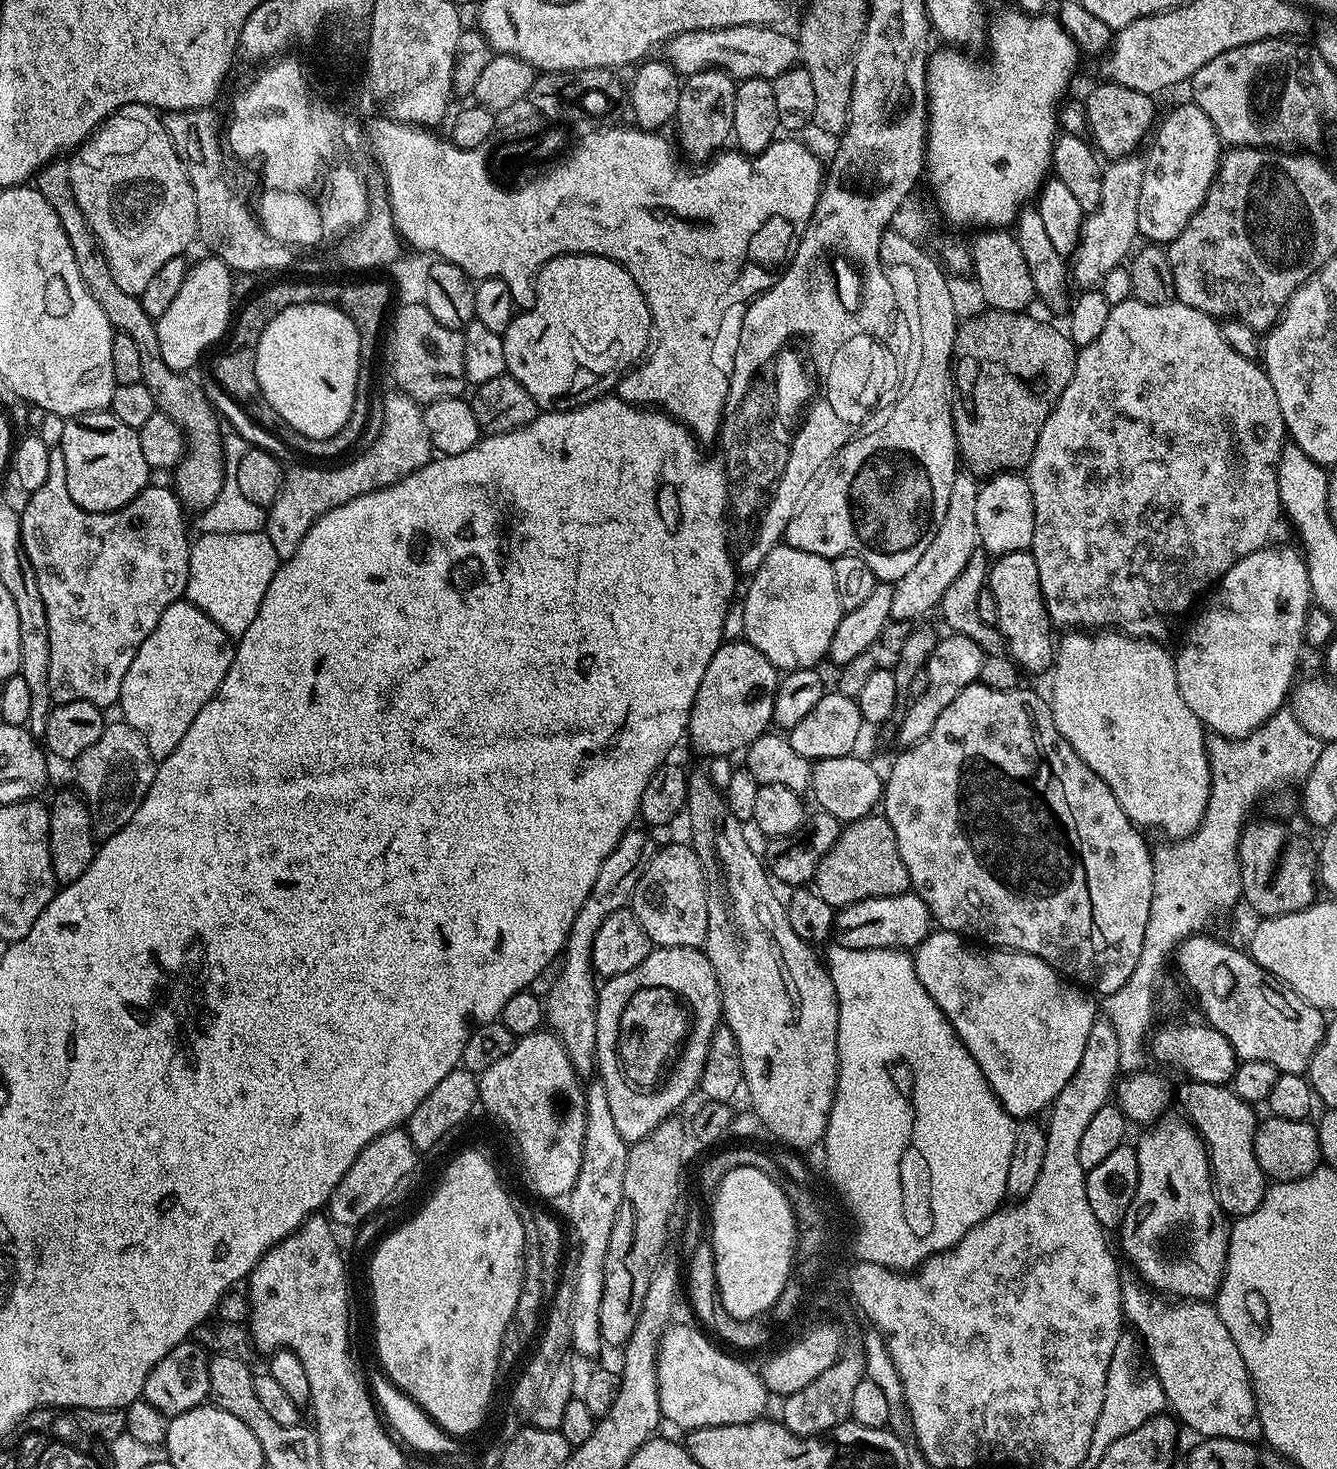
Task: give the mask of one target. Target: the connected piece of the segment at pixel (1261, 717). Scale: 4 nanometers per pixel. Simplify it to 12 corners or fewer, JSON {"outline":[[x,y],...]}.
{"outline":[[1297,549],[1226,570],[1174,652],[1205,729],[1285,707],[1313,603]]}

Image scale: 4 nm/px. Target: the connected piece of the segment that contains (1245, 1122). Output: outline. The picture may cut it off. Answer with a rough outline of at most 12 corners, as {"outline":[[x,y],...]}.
{"outline":[[1185,1083],[1212,1189],[1232,1218],[1261,1208],[1257,1109],[1228,1084]]}

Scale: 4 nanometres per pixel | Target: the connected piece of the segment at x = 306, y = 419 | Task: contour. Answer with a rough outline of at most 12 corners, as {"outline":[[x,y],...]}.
{"outline":[[332,304],[278,314],[258,386],[310,438],[354,410],[358,330]]}

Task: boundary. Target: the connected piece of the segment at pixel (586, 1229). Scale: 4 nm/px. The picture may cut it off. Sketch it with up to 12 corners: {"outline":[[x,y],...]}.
{"outline":[[601,1082],[588,1084],[582,1166],[566,1197],[576,1231],[572,1347],[605,1347],[610,1230],[629,1143]]}

